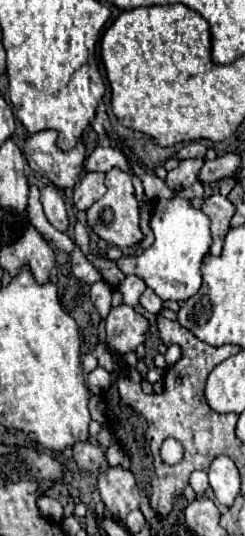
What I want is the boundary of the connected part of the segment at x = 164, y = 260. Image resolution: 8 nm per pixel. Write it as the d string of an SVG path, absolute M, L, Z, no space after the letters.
M174 196L156 200L152 206L150 216L150 230L154 232L154 242L136 258L122 258L118 260L118 268L128 276L140 276L148 288L152 288L162 300L176 300L184 302L194 296L202 284L200 264L202 258L208 254L212 244L210 234L210 218L200 210L194 208L188 198Z

